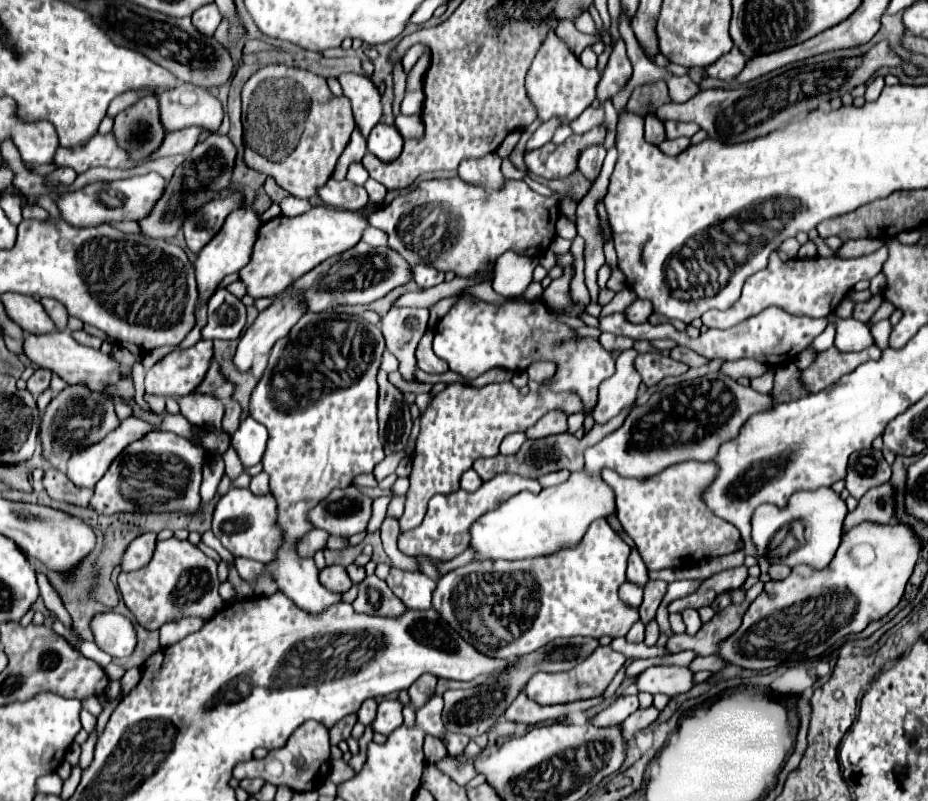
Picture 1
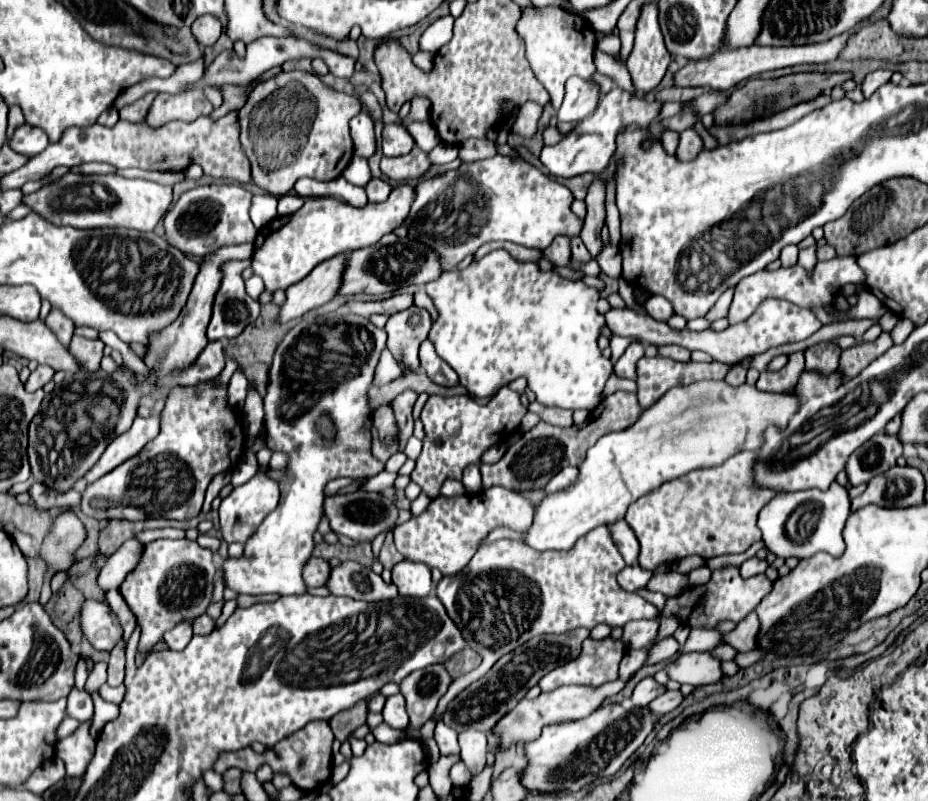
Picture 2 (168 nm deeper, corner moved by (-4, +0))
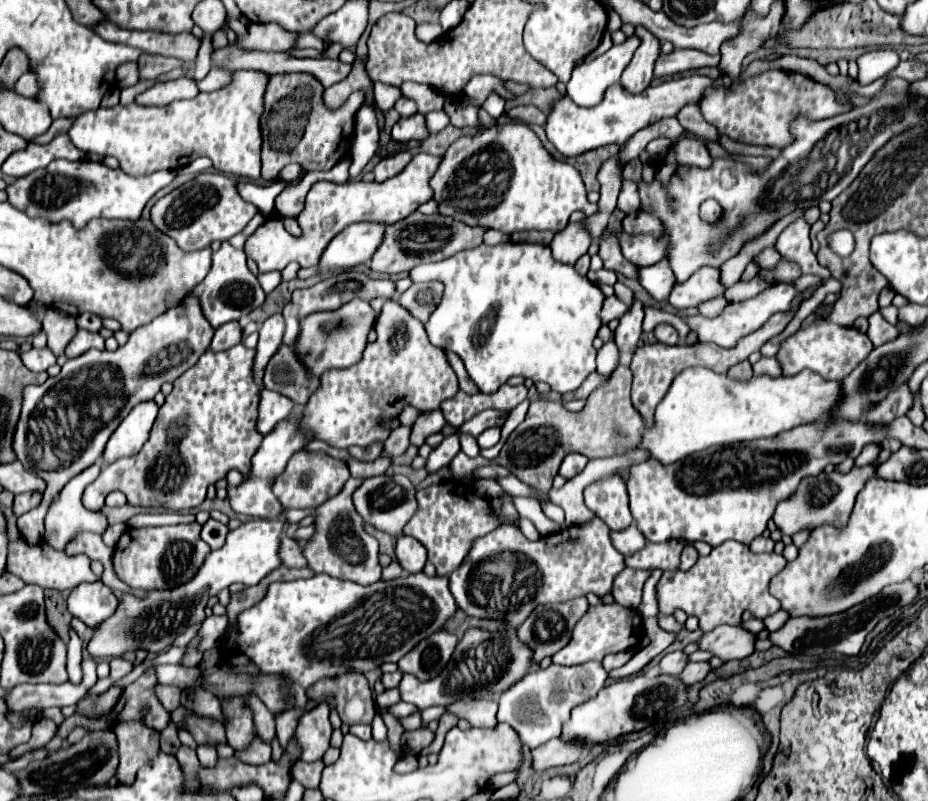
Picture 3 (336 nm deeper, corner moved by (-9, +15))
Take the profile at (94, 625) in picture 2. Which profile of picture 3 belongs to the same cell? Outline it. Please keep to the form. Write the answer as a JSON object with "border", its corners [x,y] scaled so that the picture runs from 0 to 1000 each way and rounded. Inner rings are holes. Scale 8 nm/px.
{"border":[[[111,727],[85,729],[83,734],[77,737],[72,752],[74,752],[74,764],[98,784],[109,774],[115,774],[122,764],[122,757],[126,757],[122,737]]]}

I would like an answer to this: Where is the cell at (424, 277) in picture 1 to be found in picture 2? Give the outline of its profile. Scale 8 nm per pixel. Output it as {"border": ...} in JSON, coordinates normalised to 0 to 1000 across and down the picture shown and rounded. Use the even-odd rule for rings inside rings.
{"border":[[[530,313],[500,338],[491,336],[476,341],[466,353],[459,353],[457,361],[474,388],[461,423],[509,493],[526,496],[550,476],[567,471],[569,483],[584,506],[614,513],[640,513],[647,506],[651,481],[662,466],[662,453],[649,446],[642,428],[647,408],[651,406],[651,393],[642,386],[647,368],[640,358],[627,351],[612,351],[597,338],[582,341],[578,328],[558,328],[545,313]]]}

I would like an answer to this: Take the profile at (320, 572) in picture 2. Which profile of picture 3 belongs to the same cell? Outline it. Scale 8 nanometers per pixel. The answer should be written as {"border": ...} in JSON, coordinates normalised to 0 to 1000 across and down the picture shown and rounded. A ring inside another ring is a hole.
{"border":[[[303,669],[303,682],[301,682],[301,697],[303,704],[309,709],[327,709],[329,704],[329,694],[327,694],[327,684],[320,682],[320,677],[311,669]]]}

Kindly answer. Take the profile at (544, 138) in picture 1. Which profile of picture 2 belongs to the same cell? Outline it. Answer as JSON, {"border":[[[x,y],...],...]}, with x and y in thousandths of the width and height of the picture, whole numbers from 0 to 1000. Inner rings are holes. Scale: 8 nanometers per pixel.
{"border":[[[614,99],[610,109],[610,121],[601,136],[601,151],[627,151],[644,131],[647,109],[634,109],[627,99]]]}

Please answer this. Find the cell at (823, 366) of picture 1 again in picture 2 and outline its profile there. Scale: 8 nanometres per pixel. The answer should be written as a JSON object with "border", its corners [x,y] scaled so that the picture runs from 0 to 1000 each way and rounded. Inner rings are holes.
{"border":[[[950,416],[944,426],[938,426],[938,428],[929,426],[916,436],[909,436],[905,443],[905,456],[903,456],[907,476],[920,473],[931,458],[935,458],[942,448],[946,448],[959,433],[961,433],[959,418]]]}

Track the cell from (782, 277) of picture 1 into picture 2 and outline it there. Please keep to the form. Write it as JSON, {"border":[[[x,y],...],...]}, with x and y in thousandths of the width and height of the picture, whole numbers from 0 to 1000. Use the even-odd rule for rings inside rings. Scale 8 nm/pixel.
{"border":[[[901,321],[897,326],[888,326],[881,328],[875,338],[875,343],[862,333],[862,331],[853,331],[853,333],[841,333],[836,338],[817,338],[808,346],[802,346],[795,356],[793,356],[793,366],[784,388],[784,403],[800,403],[804,401],[815,383],[823,376],[823,373],[847,373],[864,386],[888,386],[890,381],[897,381],[899,371],[903,368],[903,363],[914,356],[914,353],[925,353],[931,356],[933,353],[933,341],[927,336],[927,331],[922,328],[922,321]]]}

